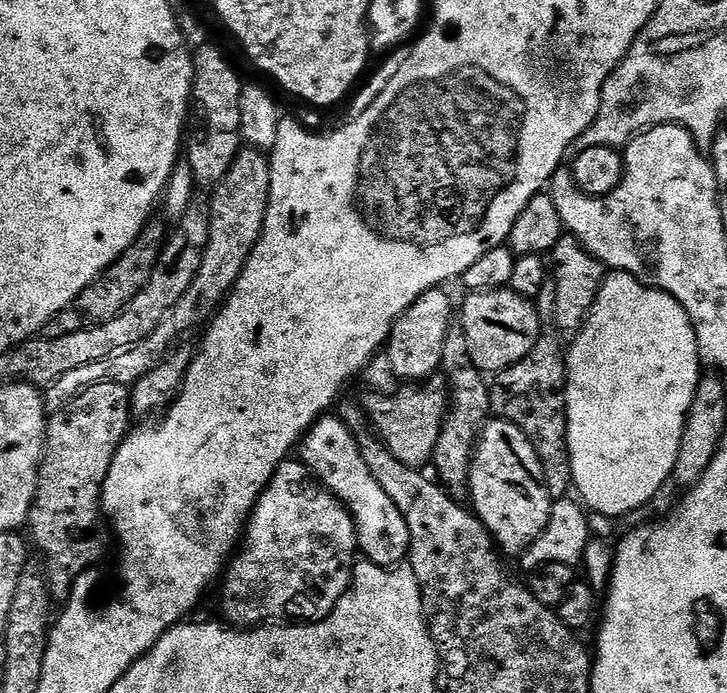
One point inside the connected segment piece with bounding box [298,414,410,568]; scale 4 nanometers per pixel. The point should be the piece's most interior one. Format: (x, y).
(329, 449)

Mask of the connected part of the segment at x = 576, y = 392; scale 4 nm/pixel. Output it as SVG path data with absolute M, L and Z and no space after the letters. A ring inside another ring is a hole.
M613 271L605 279L602 290L588 314L588 320L584 323L584 329L580 331L579 336L571 341L571 344L572 349L569 347L566 352L568 366L566 395L568 398L568 449L572 463L572 483L575 491L577 493L580 491L579 499L593 513L619 518L618 516L624 516L627 512L636 512L643 504L650 503L659 494L660 487L666 482L669 483L682 442L682 430L688 421L688 411L694 398L694 390L702 375L702 361L696 341L696 325L686 314L683 306L668 292L651 288L628 272Z

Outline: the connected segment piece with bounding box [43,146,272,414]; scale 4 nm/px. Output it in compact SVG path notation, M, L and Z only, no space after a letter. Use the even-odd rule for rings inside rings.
M248 146L236 155L223 184L215 185L211 193L210 242L206 246L206 254L202 256L202 266L198 266L198 274L190 284L190 290L182 296L182 302L178 302L178 306L162 322L162 326L158 326L158 330L154 330L154 334L150 334L146 342L102 362L90 362L86 366L80 366L78 370L72 370L70 374L58 378L58 382L49 384L43 393L44 407L49 413L60 412L75 396L80 396L85 388L95 384L135 386L143 376L150 374L150 370L164 363L169 353L177 347L176 339L179 336L194 331L199 324L204 326L211 321L238 282L246 262L252 256L254 246L264 233L266 210L270 202L271 169L269 157L257 148Z

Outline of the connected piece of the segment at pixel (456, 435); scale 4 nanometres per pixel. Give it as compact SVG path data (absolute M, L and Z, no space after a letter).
M454 326L449 330L442 358L442 375L450 393L450 407L436 447L434 476L453 497L464 498L470 492L468 479L472 474L472 456L476 453L476 442L480 439L484 425L493 415L488 393L490 384L485 373L481 372L478 366L474 366L474 358L470 358L470 346L466 342L463 328Z

